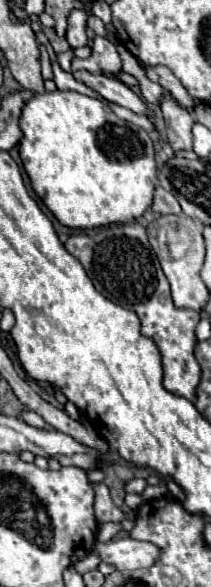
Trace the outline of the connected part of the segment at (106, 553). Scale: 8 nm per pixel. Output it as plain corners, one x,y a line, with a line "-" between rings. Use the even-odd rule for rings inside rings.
117,538
111,542
95,542
93,552
101,558
101,562
115,566
117,570
135,570
149,568
157,556
159,548
151,542
139,542
133,538

